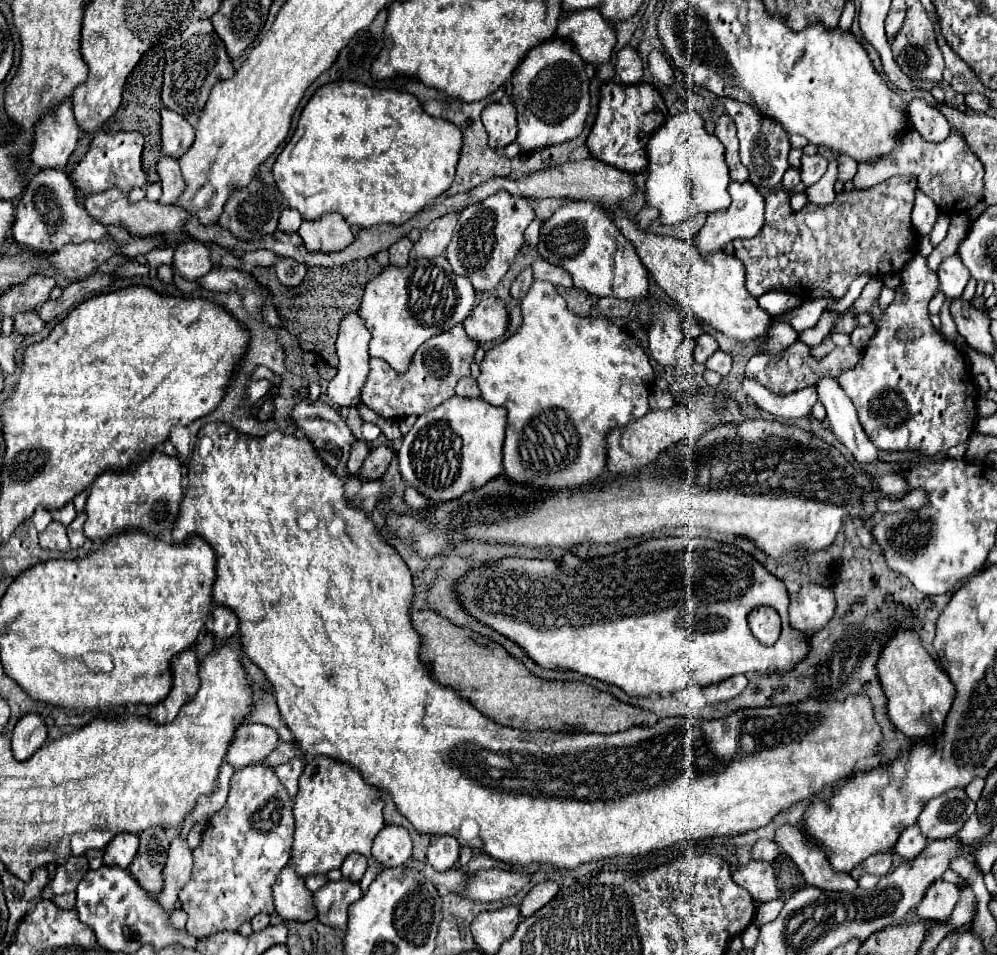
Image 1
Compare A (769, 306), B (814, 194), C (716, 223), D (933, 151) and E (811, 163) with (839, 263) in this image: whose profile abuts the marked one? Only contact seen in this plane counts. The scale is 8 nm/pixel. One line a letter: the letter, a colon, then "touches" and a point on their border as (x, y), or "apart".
A: touches (784, 290)
B: touches (825, 204)
C: touches (761, 228)
D: touches (887, 178)
E: apart

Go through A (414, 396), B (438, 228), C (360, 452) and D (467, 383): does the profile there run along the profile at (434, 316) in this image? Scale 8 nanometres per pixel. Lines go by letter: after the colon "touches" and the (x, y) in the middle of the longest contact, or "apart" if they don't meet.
A: touches (415, 352)
B: touches (427, 257)
C: apart
D: apart

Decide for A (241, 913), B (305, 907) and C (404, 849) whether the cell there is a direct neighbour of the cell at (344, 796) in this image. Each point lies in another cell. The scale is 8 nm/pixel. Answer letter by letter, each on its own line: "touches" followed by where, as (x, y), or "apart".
A: touches (293, 831)
B: touches (296, 871)
C: touches (371, 849)

